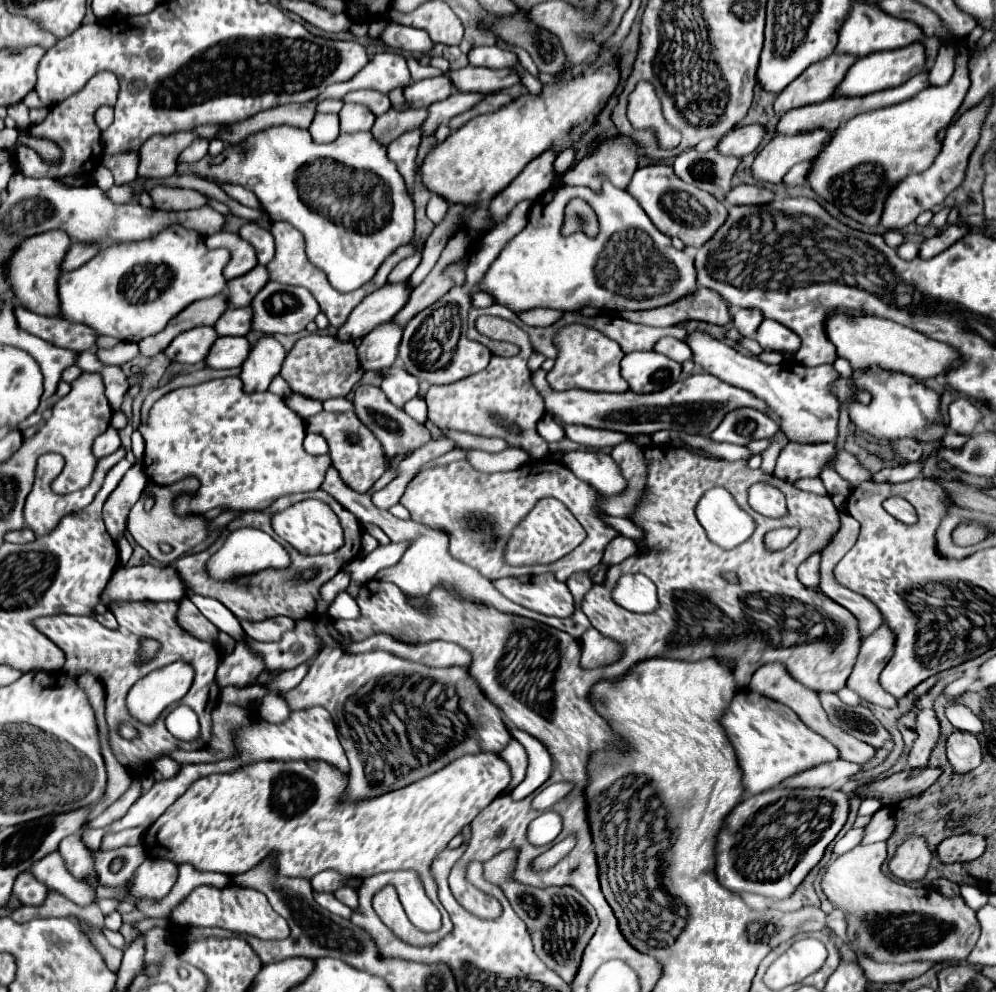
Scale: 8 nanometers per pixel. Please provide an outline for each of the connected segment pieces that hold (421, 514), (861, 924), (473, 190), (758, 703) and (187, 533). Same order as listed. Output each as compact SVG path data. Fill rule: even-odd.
M542 458L542 460L528 460L526 464L522 464L516 470L494 472L494 474L480 472L480 470L472 468L472 464L468 460L458 460L458 462L434 466L434 468L428 468L424 472L418 472L408 482L408 486L406 486L406 490L404 490L402 498L400 498L400 504L404 508L408 508L408 512L410 512L414 522L426 524L426 526L436 528L436 530L444 530L448 534L448 552L450 552L450 556L458 558L460 562L464 562L464 564L468 564L472 568L476 568L484 578L490 578L490 580L504 578L504 576L533 576L540 574L540 572L554 572L560 582L566 582L574 572L588 572L594 566L598 566L602 556L604 556L606 546L618 536L618 530L614 530L610 524L606 524L602 520L604 512L598 508L600 494L590 484L582 482L580 478L576 478L572 474L572 470L566 468L562 462L556 462L556 460L552 462L552 460L546 460L546 458ZM542 496L556 496L558 500L562 500L566 504L566 508L570 508L570 512L578 518L578 522L582 522L582 526L584 526L584 530L588 534L586 540L578 548L574 548L572 552L568 552L566 556L556 562L552 562L550 565L514 566L512 568L506 562L496 562L504 554L504 548L506 548L506 542L512 536L512 530L526 518L526 514L536 506L536 502Z
M885 841L860 844L836 858L822 880L822 888L828 900L848 912L848 934L854 938L856 946L878 962L964 962L980 936L976 910L970 912L962 896L948 898L934 886L912 888L904 882L888 878L882 872L886 850ZM954 918L962 920L960 928L954 926L952 932L946 932L942 922Z
M604 60L592 76L544 86L538 96L520 96L494 114L472 118L428 152L418 168L418 176L428 192L438 194L452 204L474 206L490 202L530 160L538 158L548 148L566 150L576 144L604 108L616 84L616 62Z
M738 692L730 708L722 716L722 726L726 726L730 742L738 754L740 766L744 770L744 790L750 796L780 786L786 780L784 774L794 776L840 758L836 746L808 728L794 710L786 708L784 704L776 704L760 694Z
M186 478L182 482L170 484L170 486L158 486L152 484L150 486L150 494L156 498L156 504L150 510L144 510L142 502L136 502L134 508L130 510L128 516L128 532L130 536L136 540L138 546L146 548L146 552L158 560L160 564L166 562L174 562L178 560L184 552L188 552L190 548L194 548L196 544L200 544L206 536L208 536L208 520L202 514L186 514L186 516L178 516L174 510L174 500L178 494L194 494L198 490L198 480L196 478Z

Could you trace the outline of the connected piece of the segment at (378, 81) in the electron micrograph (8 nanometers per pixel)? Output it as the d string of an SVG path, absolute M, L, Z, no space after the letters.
M380 52L352 80L328 86L322 96L342 98L344 94L362 88L372 88L382 94L388 94L394 88L406 88L408 84L410 84L410 72L406 66L406 58L392 52Z

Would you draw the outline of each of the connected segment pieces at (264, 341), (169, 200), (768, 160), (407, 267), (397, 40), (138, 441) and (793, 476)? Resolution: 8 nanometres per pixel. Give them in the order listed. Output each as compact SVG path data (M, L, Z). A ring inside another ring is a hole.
M272 336L260 338L254 344L248 360L242 364L240 380L244 384L244 392L266 392L270 382L280 374L284 358L286 350L278 340Z
M154 186L154 190L150 190L150 196L152 196L158 210L180 212L180 210L208 206L208 196L206 194L196 192L196 190L186 190L186 188Z
M812 130L806 134L778 134L770 144L754 160L752 172L754 178L764 180L768 184L776 184L782 176L798 162L816 158L830 142L832 132L828 130Z
M416 250L416 254L414 256L410 256L410 258L406 258L406 260L402 260L394 270L392 270L392 274L388 276L388 282L390 284L396 284L396 282L406 282L408 278L410 278L410 274L412 274L412 270L418 266L418 262L420 262L420 252Z
M388 22L388 28L384 30L380 40L390 48L402 48L406 52L428 54L434 48L434 42L430 40L430 36L424 30L406 28L406 26L400 26L394 22Z
M135 430L133 432L131 436L131 441L132 441L131 450L133 452L135 459L137 459L135 463L139 464L142 462L141 458L144 455L145 444L142 435L140 434L140 432L138 432L138 430Z
M788 442L776 460L774 476L786 482L794 482L798 478L818 476L822 466L836 456L836 448L830 442L824 444L804 444L792 446L796 442ZM812 446L812 448L810 448Z

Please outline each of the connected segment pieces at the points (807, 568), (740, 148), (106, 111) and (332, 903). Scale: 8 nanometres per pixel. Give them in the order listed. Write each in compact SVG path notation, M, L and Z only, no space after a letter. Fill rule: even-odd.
M813 554L797 570L797 577L806 586L817 586L820 580L820 555Z
M762 124L740 126L740 128L734 128L716 148L720 148L722 154L746 156L760 146L764 136L766 136L766 128Z
M104 106L104 108L98 110L98 114L96 114L96 124L100 126L100 130L106 130L106 128L112 124L112 120L114 120L114 110L112 110L112 108Z
M313 891L313 896L320 906L345 919L349 919L353 913L353 910L337 900L333 893Z

